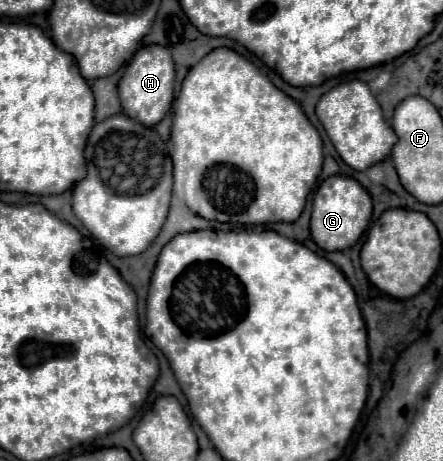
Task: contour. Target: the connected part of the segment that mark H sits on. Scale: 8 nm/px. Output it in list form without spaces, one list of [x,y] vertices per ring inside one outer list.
[[[157,44],[139,48],[133,54],[133,60],[129,62],[123,78],[119,80],[119,96],[121,96],[123,112],[131,120],[137,120],[145,126],[159,124],[165,118],[165,114],[171,110],[173,86],[175,86],[175,68],[169,50]]]

